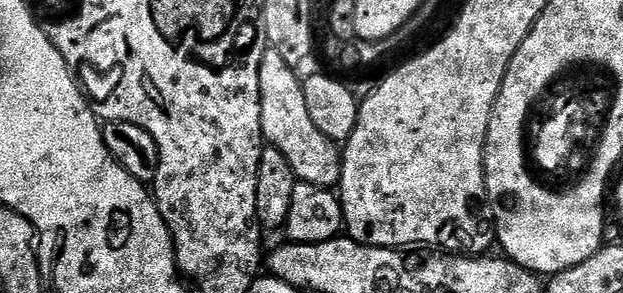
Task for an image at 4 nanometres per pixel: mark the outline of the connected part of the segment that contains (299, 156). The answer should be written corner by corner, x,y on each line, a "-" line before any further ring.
266,47
259,66
261,87
261,135
268,147
277,148
291,162
291,170
302,184
336,189
341,182
342,149
331,141
311,122
307,114
307,98
302,77
296,76
294,65
288,64
275,49

